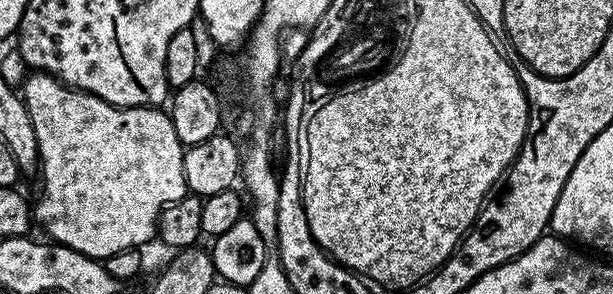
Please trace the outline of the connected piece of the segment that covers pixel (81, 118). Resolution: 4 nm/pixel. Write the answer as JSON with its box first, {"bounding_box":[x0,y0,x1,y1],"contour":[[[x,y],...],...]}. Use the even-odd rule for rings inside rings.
{"bounding_box":[22,71,188,262],"contour":[[[33,71],[32,77],[22,87],[22,99],[28,108],[30,122],[34,122],[34,134],[38,138],[38,150],[40,151],[39,179],[44,179],[44,185],[40,188],[40,201],[34,204],[34,220],[49,232],[51,239],[57,244],[64,244],[68,248],[78,250],[82,254],[92,257],[93,260],[103,262],[110,254],[118,254],[118,250],[130,250],[140,248],[148,239],[157,235],[156,222],[160,218],[160,211],[167,204],[178,202],[188,192],[188,183],[184,181],[184,150],[178,134],[174,134],[171,115],[167,111],[156,106],[142,108],[117,108],[114,104],[107,104],[102,98],[91,96],[88,92],[82,92],[79,88],[70,88],[60,83],[55,76],[46,72]]]}

